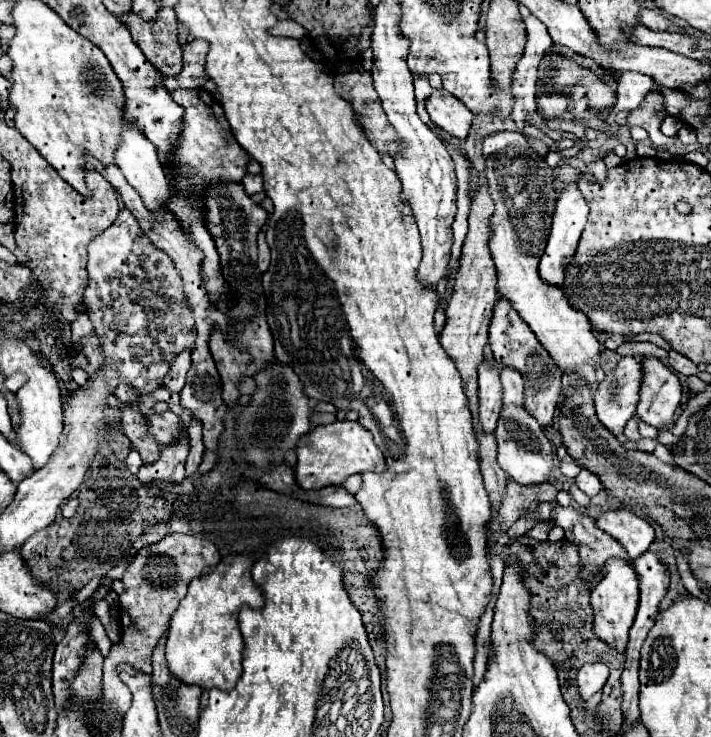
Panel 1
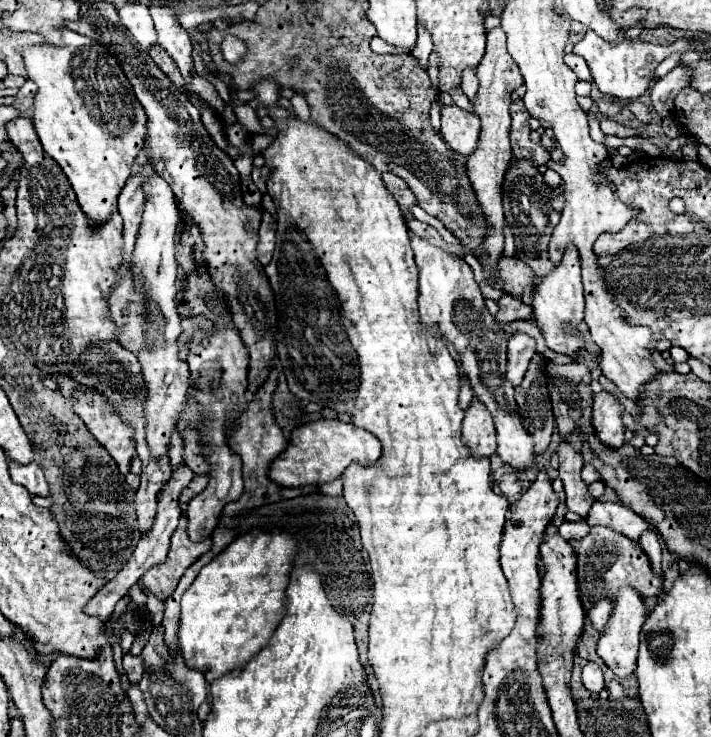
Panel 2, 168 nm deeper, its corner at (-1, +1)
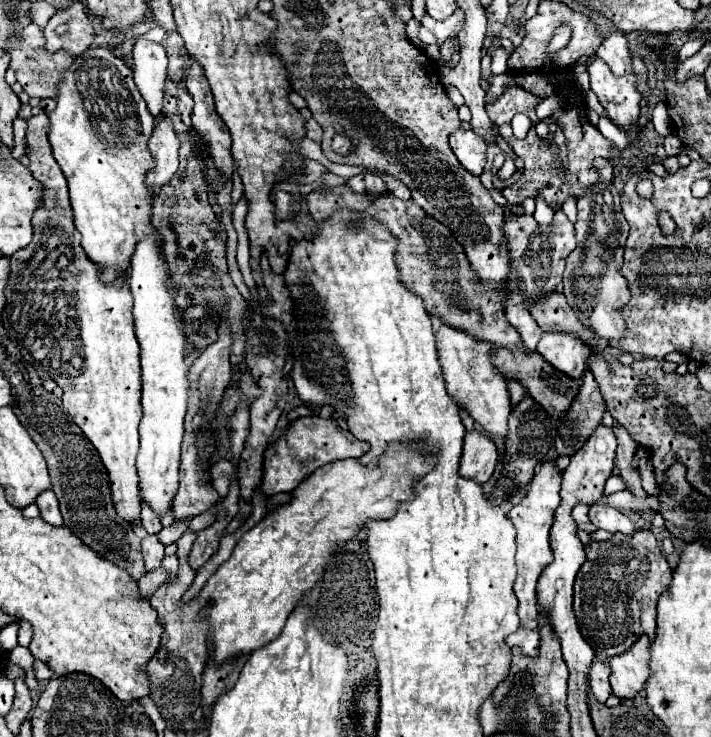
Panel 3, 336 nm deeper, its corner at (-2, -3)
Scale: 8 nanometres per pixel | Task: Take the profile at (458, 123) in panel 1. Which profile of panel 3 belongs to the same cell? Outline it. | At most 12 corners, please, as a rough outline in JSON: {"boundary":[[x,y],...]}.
{"boundary":[[471,130],[453,132],[449,142],[461,166],[481,176],[487,144]]}

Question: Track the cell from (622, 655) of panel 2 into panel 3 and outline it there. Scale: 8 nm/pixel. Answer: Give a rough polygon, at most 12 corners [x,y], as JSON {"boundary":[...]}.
{"boundary":[[647,636],[631,652],[615,656],[611,688],[617,698],[635,698],[649,678]]}

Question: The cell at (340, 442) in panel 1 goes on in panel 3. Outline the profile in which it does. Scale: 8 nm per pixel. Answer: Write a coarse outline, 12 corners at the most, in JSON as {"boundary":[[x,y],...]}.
{"boundary":[[297,418],[265,450],[261,492],[291,492],[333,460],[361,458],[335,418]]}

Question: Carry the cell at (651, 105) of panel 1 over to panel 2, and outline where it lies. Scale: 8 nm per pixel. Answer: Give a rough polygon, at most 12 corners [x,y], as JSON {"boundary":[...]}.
{"boundary":[[676,66],[650,88],[650,106],[672,114],[674,96],[690,82],[690,72]]}

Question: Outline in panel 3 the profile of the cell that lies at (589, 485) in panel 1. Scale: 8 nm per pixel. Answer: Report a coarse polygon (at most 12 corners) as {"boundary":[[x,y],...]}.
{"boundary":[[615,492],[599,502],[619,510],[653,510],[661,504],[651,496]]}

